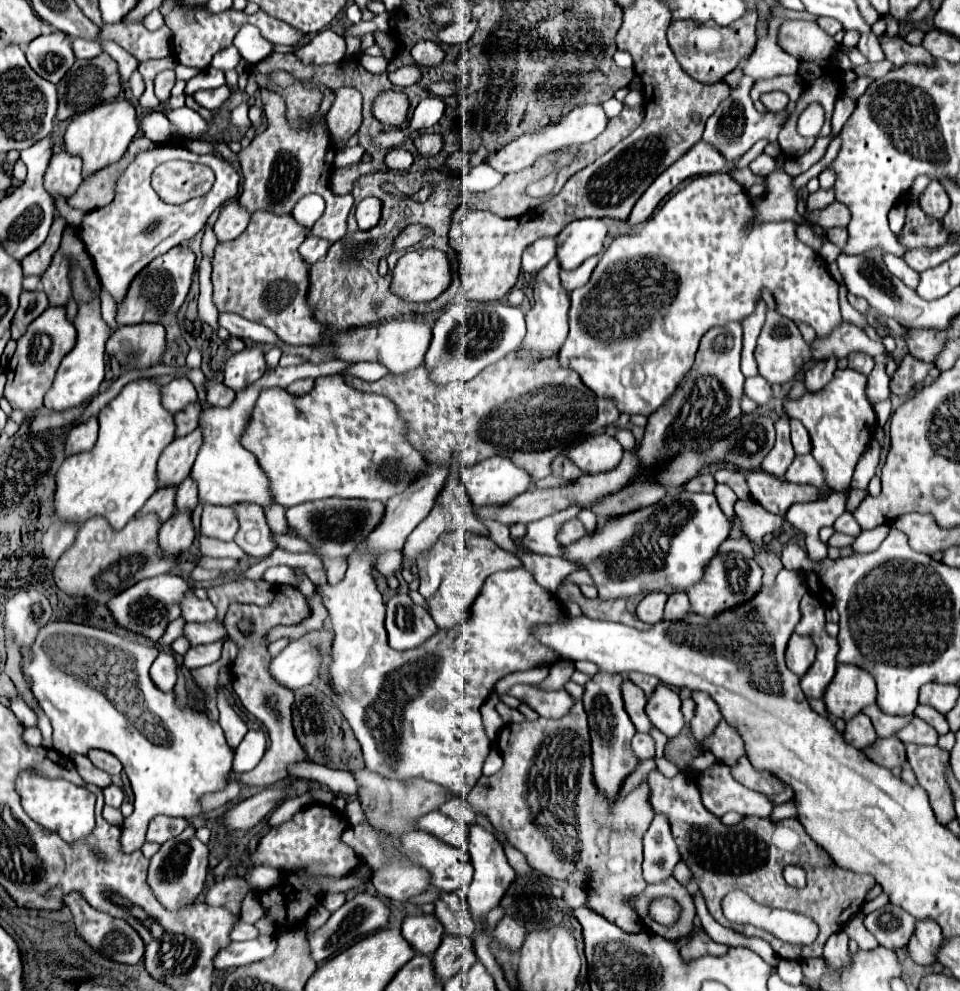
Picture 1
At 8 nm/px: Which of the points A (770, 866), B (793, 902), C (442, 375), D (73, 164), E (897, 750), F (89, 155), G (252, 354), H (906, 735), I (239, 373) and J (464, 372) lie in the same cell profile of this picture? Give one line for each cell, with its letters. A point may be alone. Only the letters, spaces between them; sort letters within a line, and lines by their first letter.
A B
C J
D
E
F
G I
H

